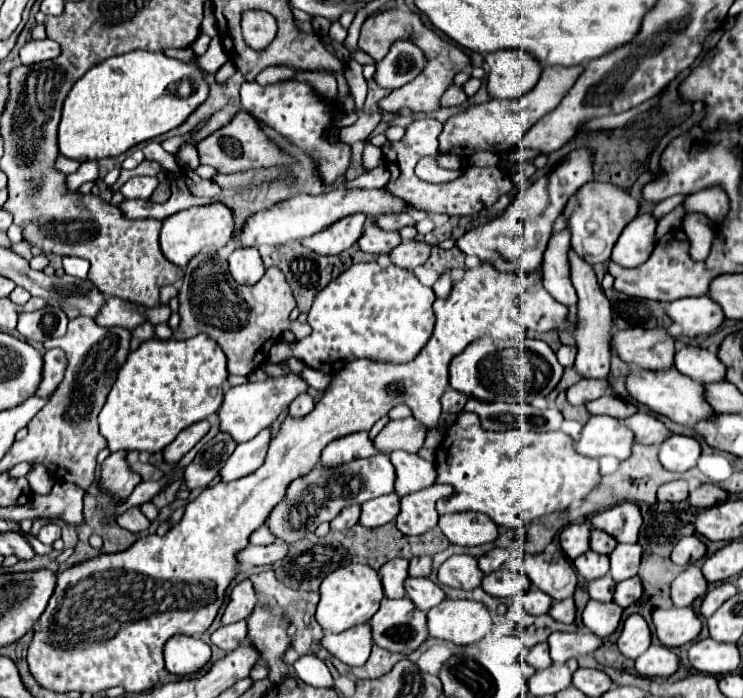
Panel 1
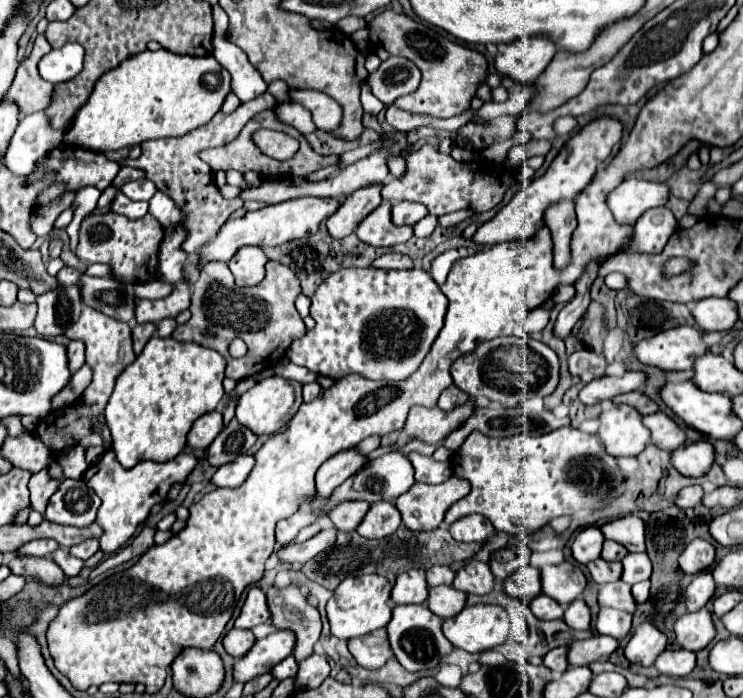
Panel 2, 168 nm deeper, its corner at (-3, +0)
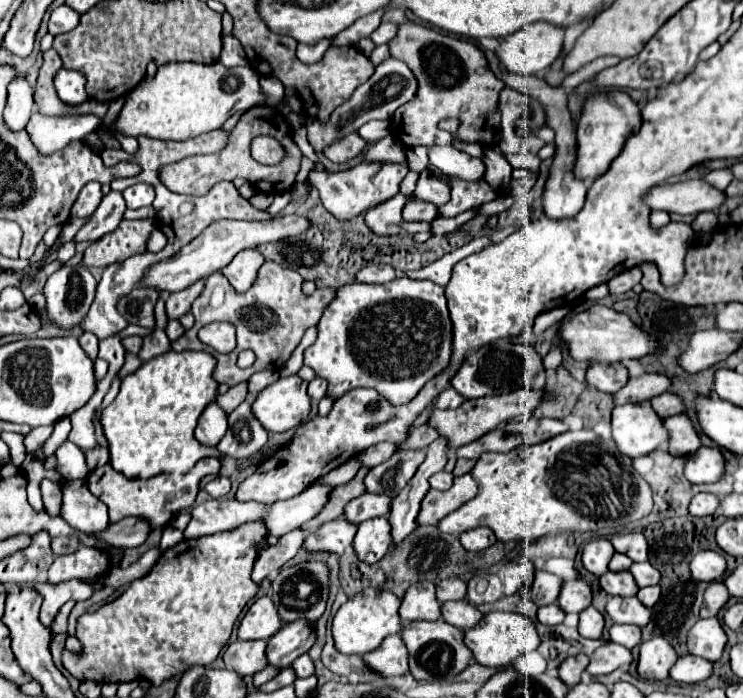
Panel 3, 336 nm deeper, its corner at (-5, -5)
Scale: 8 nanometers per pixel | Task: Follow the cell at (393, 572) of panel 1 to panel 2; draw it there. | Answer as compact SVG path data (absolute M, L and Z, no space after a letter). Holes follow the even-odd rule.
M411 568L401 572L391 590L391 602L395 604L423 604L427 600L427 582L425 572Z

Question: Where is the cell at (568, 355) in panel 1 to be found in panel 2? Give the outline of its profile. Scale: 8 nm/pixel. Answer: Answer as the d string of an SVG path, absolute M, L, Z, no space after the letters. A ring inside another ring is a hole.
M587 348L573 352L567 362L569 362L569 372L575 374L575 376L579 376L585 370L591 370L595 374L605 374L605 368L607 368L605 356L599 356L593 350L587 350Z

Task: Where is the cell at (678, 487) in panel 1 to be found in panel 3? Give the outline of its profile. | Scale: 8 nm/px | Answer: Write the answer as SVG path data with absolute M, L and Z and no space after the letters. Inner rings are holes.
M711 493L695 495L689 505L689 513L693 517L707 517L707 515L717 513L717 509L719 509L719 497L711 495Z

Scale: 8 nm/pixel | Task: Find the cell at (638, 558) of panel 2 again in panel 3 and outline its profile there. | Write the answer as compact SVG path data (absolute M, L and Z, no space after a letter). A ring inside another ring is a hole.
M633 563L631 573L637 581L639 587L649 587L649 585L657 585L659 583L659 571L651 565L651 563Z

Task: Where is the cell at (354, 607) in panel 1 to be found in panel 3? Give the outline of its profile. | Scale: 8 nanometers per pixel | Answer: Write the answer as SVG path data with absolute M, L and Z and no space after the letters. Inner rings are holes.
M365 589L353 599L349 599L333 617L333 639L335 647L343 655L365 655L369 651L375 651L385 637L401 631L401 619L399 619L399 599L389 591L379 589Z

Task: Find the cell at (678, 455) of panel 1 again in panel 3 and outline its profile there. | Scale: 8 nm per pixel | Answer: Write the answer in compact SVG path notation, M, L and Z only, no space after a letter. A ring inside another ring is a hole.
M701 447L687 457L685 477L691 483L715 483L725 473L725 457L717 447Z

